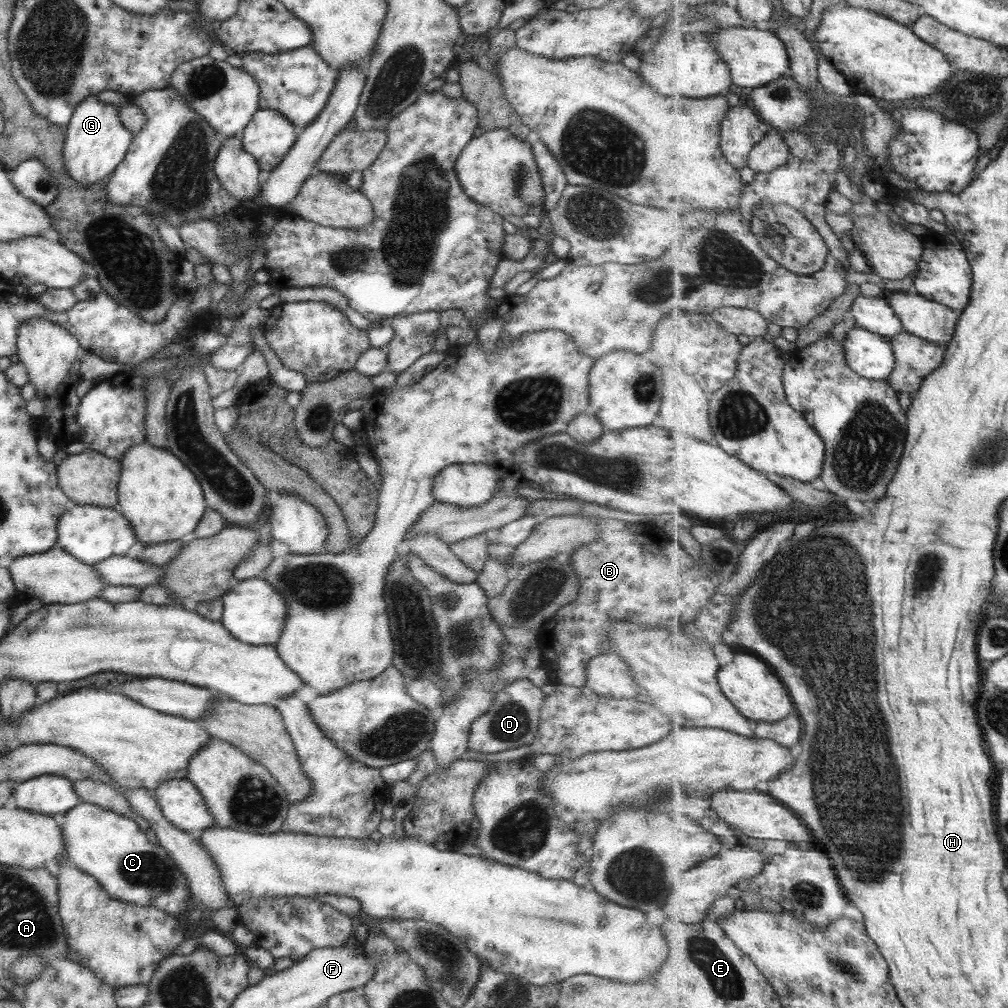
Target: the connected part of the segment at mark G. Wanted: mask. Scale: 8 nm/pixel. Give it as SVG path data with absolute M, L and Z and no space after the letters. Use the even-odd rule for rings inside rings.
M95 94L85 97L73 109L71 118L64 128L62 163L65 172L73 182L93 184L109 177L121 162L131 144L132 133L118 121L116 106L101 103Z

